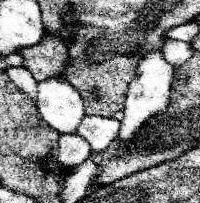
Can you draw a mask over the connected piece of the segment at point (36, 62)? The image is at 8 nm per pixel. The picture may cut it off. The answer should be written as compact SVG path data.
M44 33L44 39L38 45L18 51L24 57L22 67L26 67L38 83L62 75L68 65L68 43L70 39L66 37L64 41L64 35L58 37L58 33Z

